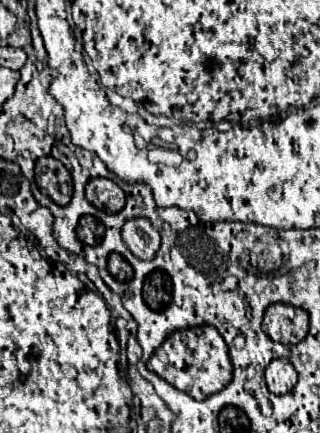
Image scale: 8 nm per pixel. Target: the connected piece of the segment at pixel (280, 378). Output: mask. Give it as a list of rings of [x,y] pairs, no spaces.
[[[277,358],[265,368],[265,382],[273,394],[287,394],[297,384],[297,372],[289,360]]]

